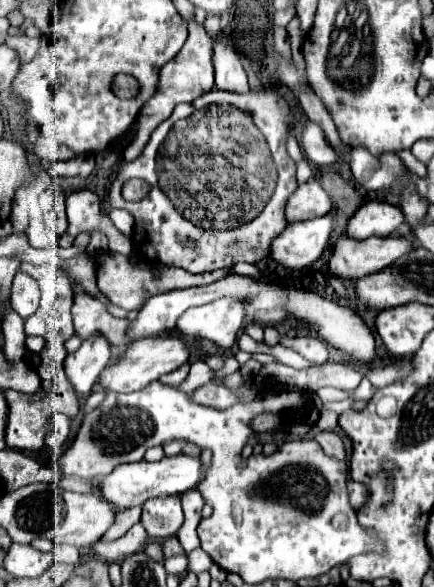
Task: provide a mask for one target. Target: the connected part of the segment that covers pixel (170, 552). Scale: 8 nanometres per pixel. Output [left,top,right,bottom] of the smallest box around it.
[164,536,186,556]

